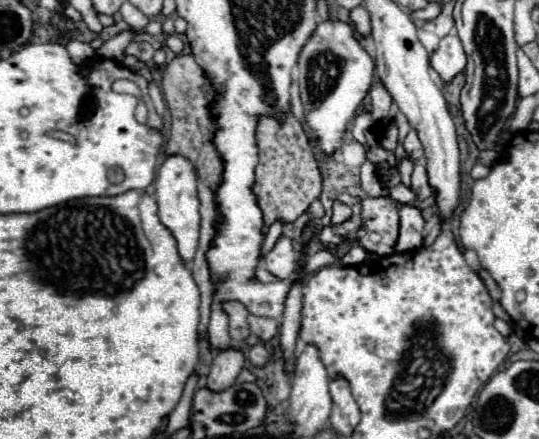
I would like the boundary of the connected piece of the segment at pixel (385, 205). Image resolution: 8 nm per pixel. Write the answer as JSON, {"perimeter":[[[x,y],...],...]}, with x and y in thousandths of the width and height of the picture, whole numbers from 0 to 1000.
{"perimeter":[[[672,451],[672,524],[675,538],[660,551],[690,579],[720,583],[731,579],[731,556],[738,542],[738,478],[724,451]]]}

